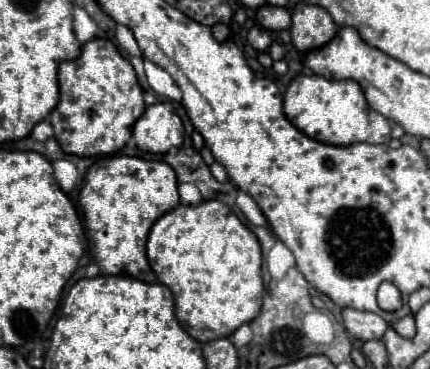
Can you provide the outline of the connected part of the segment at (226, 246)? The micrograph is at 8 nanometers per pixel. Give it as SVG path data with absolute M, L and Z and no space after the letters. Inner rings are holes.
M201 201L199 205L179 205L157 219L147 241L147 259L157 279L173 291L175 315L181 327L205 343L229 337L239 325L253 321L261 309L263 277L261 277L261 245L255 233L221 201Z

